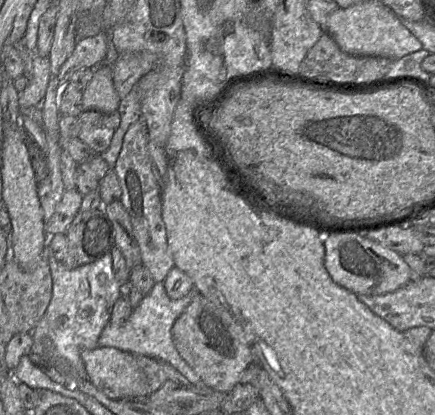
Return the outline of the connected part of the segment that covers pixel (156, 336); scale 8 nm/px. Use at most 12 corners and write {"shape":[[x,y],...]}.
{"shape":[[155,283],[124,324],[98,346],[164,361],[203,385],[178,353],[173,324],[197,291],[173,300]]}

